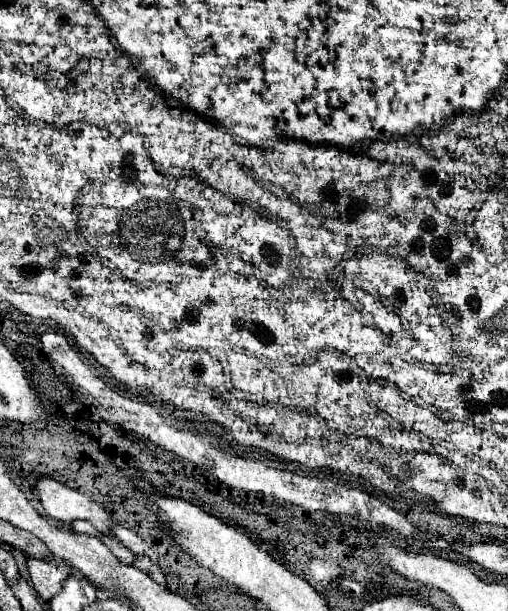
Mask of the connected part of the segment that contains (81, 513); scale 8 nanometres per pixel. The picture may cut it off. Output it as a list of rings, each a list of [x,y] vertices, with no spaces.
[[[49,477],[37,483],[37,491],[39,491],[39,501],[45,507],[45,515],[51,517],[53,521],[71,525],[77,519],[87,519],[89,523],[93,523],[97,531],[111,533],[113,527],[111,515],[101,505],[87,499],[79,491],[65,487],[63,483]]]

